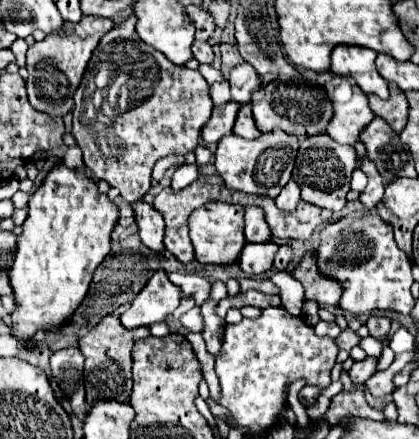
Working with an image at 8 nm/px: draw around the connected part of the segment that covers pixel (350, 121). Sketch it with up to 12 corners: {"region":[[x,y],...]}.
{"region":[[350,75],[322,87],[332,101],[326,133],[354,145],[372,121],[366,95]]}

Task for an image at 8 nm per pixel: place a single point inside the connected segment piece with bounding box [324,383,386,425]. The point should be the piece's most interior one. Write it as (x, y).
(353, 403)

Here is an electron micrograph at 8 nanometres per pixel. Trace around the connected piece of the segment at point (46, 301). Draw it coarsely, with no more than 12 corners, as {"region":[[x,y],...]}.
{"region":[[64,163],[30,195],[14,335],[54,331],[110,253],[118,207]]}

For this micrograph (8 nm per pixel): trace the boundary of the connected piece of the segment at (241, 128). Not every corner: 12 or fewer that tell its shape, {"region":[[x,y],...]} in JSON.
{"region":[[250,103],[240,107],[234,133],[248,139],[260,135]]}

